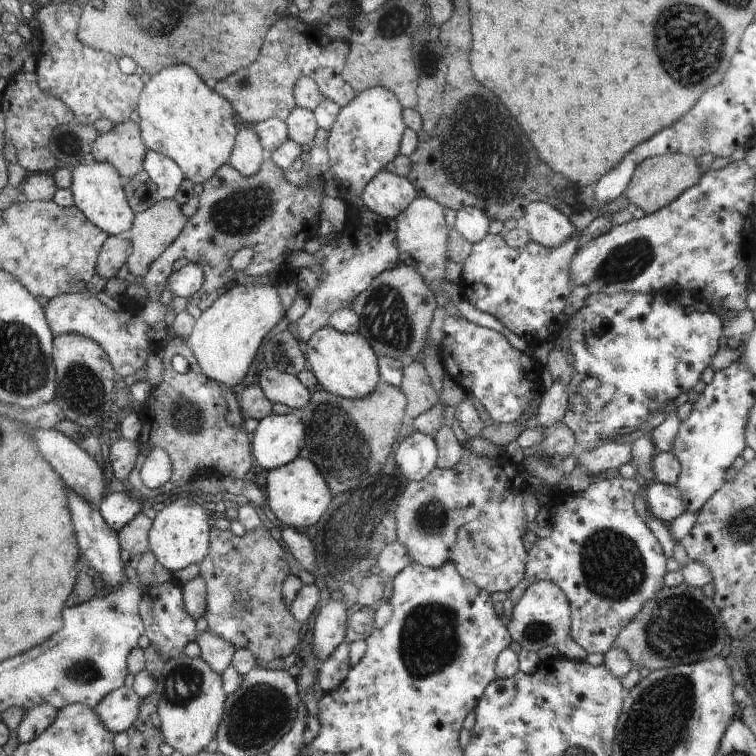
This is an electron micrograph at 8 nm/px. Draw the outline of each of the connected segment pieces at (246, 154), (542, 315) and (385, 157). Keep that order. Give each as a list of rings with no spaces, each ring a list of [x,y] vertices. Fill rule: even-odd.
[[[244,127],[236,137],[235,152],[230,164],[236,167],[240,174],[255,176],[264,162],[264,150],[259,135],[252,128]]]
[[[576,232],[566,244],[558,246],[558,248],[546,248],[532,241],[522,248],[510,248],[505,243],[503,234],[488,233],[482,240],[471,245],[470,256],[463,264],[462,276],[457,285],[460,296],[464,300],[468,300],[479,312],[486,312],[486,314],[494,316],[496,320],[500,320],[510,332],[524,338],[532,349],[538,347],[538,344],[542,344],[540,340],[555,342],[554,336],[560,339],[558,330],[564,332],[569,321],[564,316],[562,308],[566,306],[566,298],[574,290],[574,282],[570,280],[570,264],[578,252],[578,234],[581,232]]]
[[[374,87],[358,93],[350,105],[341,107],[330,129],[325,149],[334,176],[340,180],[340,196],[346,202],[362,197],[364,189],[377,173],[399,155],[405,131],[403,106],[396,95],[384,87]]]

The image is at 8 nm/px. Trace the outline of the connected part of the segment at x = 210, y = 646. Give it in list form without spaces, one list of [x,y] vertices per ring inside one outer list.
[[[212,630],[200,633],[197,641],[203,650],[203,658],[212,666],[212,670],[216,670],[218,674],[224,674],[234,664],[234,657],[236,656],[236,646],[214,634]]]

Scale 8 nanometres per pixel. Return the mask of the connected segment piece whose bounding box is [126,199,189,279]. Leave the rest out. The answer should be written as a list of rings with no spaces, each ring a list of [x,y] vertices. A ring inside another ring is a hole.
[[[162,199],[152,208],[137,214],[131,239],[135,252],[132,253],[126,273],[130,277],[140,278],[142,276],[145,279],[150,273],[151,266],[163,257],[163,254],[180,238],[180,234],[187,229],[188,221],[189,217],[182,212],[182,205],[178,204],[175,199]]]

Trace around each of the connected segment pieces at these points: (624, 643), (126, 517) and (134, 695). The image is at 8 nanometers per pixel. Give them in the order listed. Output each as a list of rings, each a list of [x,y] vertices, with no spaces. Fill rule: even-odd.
[[[682,582],[675,587],[664,587],[654,594],[654,598],[650,598],[643,605],[640,613],[627,626],[626,629],[620,630],[620,634],[616,637],[615,647],[624,649],[627,652],[634,667],[648,668],[650,671],[666,669],[684,664],[694,664],[714,658],[722,652],[722,648],[726,646],[726,632],[724,632],[723,619],[718,614],[719,608],[713,600],[706,598],[700,588],[688,586]]]
[[[118,492],[118,494],[106,495],[106,500],[102,502],[102,514],[116,532],[120,532],[132,522],[138,514],[142,513],[144,506],[140,502],[134,502],[128,494]]]
[[[133,686],[116,689],[96,707],[106,726],[116,733],[129,731],[138,722],[144,698]]]

